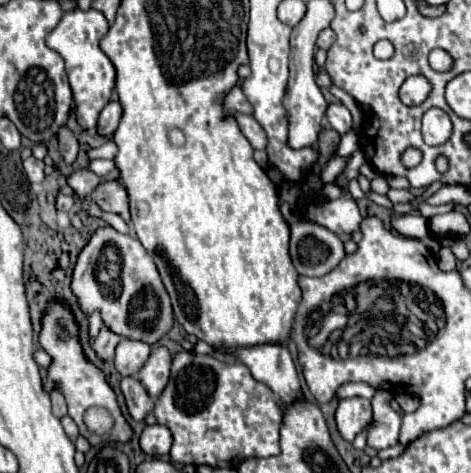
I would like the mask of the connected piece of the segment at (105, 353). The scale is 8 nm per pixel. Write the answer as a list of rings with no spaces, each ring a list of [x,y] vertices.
[[[102,328],[102,330],[100,330],[100,334],[96,336],[96,340],[94,340],[92,348],[94,348],[94,352],[96,352],[96,356],[98,356],[98,358],[102,358],[104,362],[108,362],[108,360],[112,360],[112,358],[114,358],[114,350],[116,350],[118,342],[120,342],[120,338],[118,338],[116,334],[112,334],[110,330]]]

